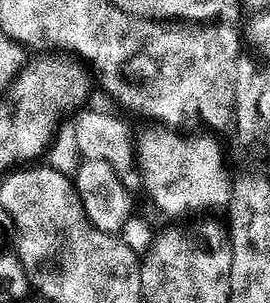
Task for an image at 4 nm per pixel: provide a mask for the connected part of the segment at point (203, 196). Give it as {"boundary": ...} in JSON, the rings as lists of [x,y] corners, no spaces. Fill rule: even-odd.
{"boundary":[[[154,125],[155,128],[147,128],[145,129],[139,136],[136,137],[135,140],[135,170],[140,181],[140,187],[142,191],[151,198],[152,202],[157,206],[156,209],[159,212],[166,211],[188,211],[194,207],[202,207],[202,206],[221,206],[225,204],[227,198],[227,184],[226,184],[226,175],[224,170],[224,160],[223,160],[223,150],[222,143],[215,137],[215,139],[207,134],[187,134],[185,136],[173,131],[176,129],[162,126],[162,125]]]}

